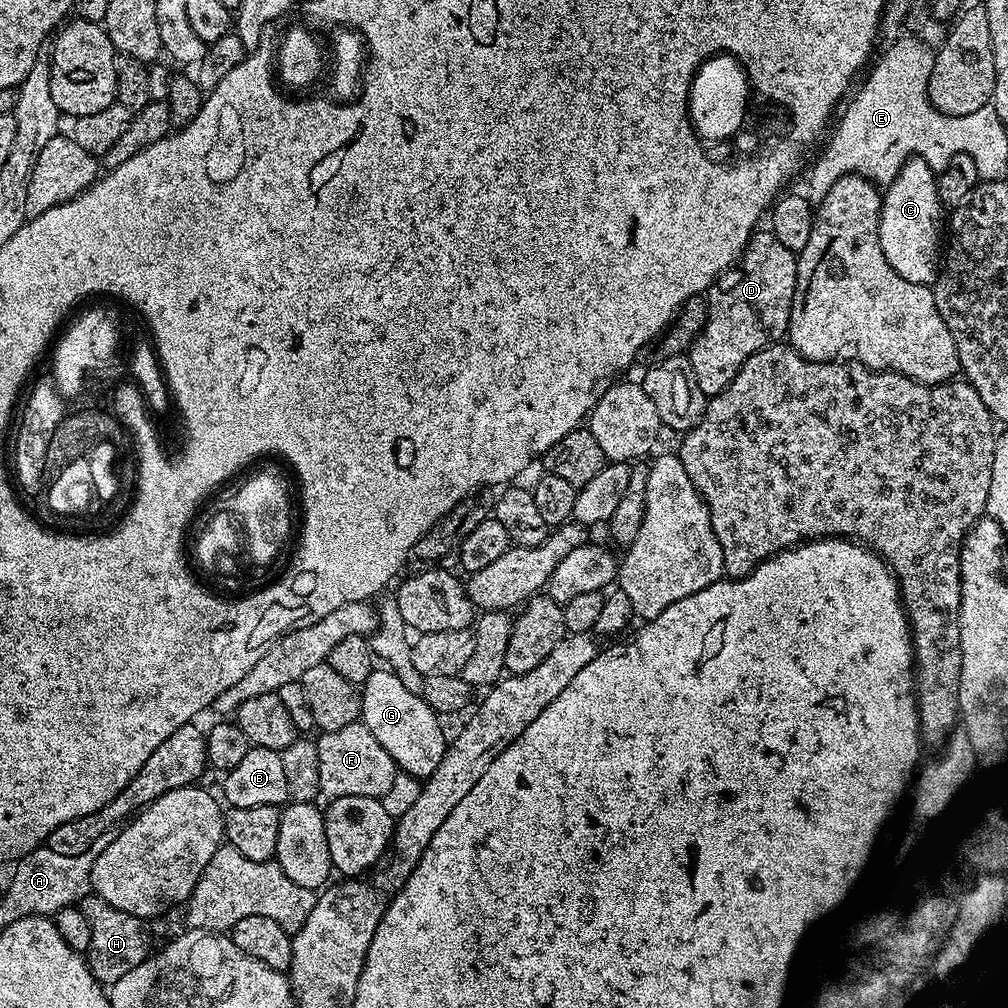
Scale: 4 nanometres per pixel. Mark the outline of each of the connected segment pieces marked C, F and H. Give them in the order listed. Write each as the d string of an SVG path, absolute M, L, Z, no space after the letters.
M909 155L899 165L882 196L878 226L882 254L886 254L886 262L890 262L890 266L894 266L894 270L908 282L931 285L938 271L938 253L942 248L942 203L936 189L936 175L922 157Z
M361 722L321 731L315 737L318 754L319 791L332 792L333 797L346 794L383 797L398 775L398 767L377 738Z
M87 895L78 904L82 914L86 914L86 922L90 922L90 946L86 953L88 969L102 986L110 986L126 974L126 970L134 970L148 959L152 948L152 936L148 933L149 925L134 914L128 914L106 903L101 896Z

